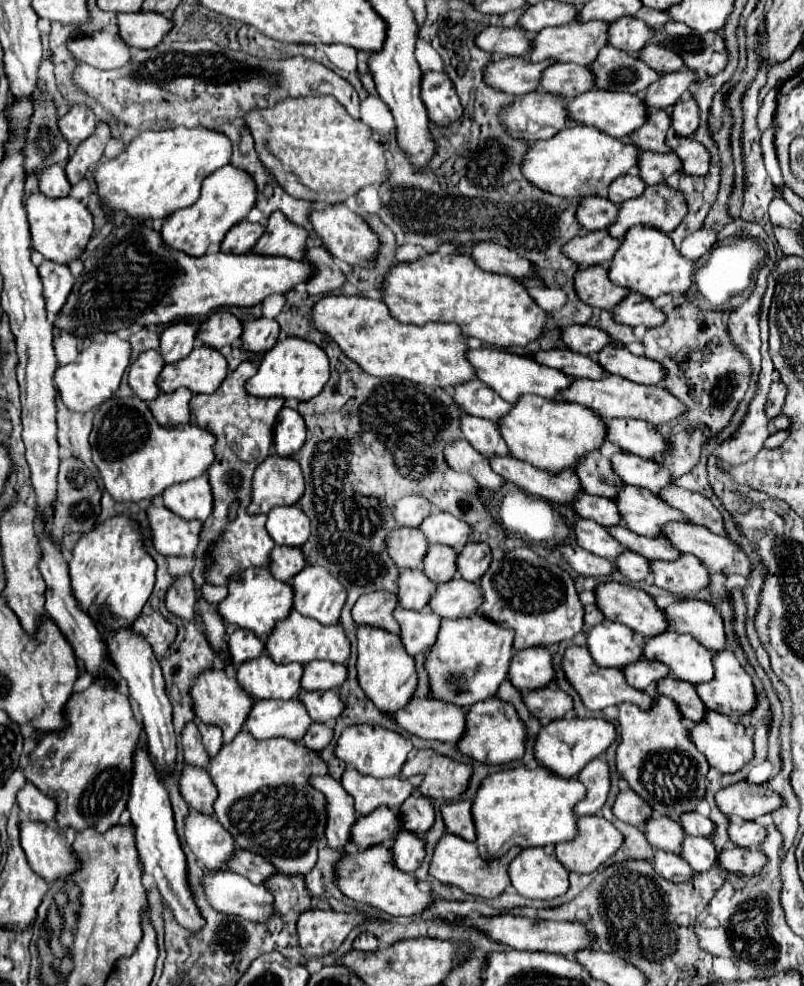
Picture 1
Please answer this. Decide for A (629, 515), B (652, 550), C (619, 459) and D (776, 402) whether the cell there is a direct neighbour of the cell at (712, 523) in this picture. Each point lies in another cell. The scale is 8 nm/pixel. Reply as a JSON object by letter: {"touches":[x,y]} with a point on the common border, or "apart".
{"A":{"touches":[672,507]},"B":"apart","C":{"touches":[662,488]},"D":"apart"}

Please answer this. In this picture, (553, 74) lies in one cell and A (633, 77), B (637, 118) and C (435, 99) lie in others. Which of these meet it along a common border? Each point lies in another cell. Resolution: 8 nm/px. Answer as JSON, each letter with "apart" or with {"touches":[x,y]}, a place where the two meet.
{"A":{"touches":[592,76]},"B":{"touches":[581,94]},"C":"apart"}

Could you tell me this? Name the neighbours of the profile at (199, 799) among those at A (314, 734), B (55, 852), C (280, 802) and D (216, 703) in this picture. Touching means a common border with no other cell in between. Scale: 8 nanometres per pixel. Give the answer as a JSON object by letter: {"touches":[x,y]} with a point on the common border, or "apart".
{"A":"apart","B":"apart","C":{"touches":[216,790]},"D":"apart"}

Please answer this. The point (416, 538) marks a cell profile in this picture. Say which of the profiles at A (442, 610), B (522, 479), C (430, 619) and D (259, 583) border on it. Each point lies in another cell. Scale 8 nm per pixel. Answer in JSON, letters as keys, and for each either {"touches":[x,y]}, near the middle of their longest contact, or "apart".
{"A":"apart","B":"apart","C":"apart","D":"apart"}

